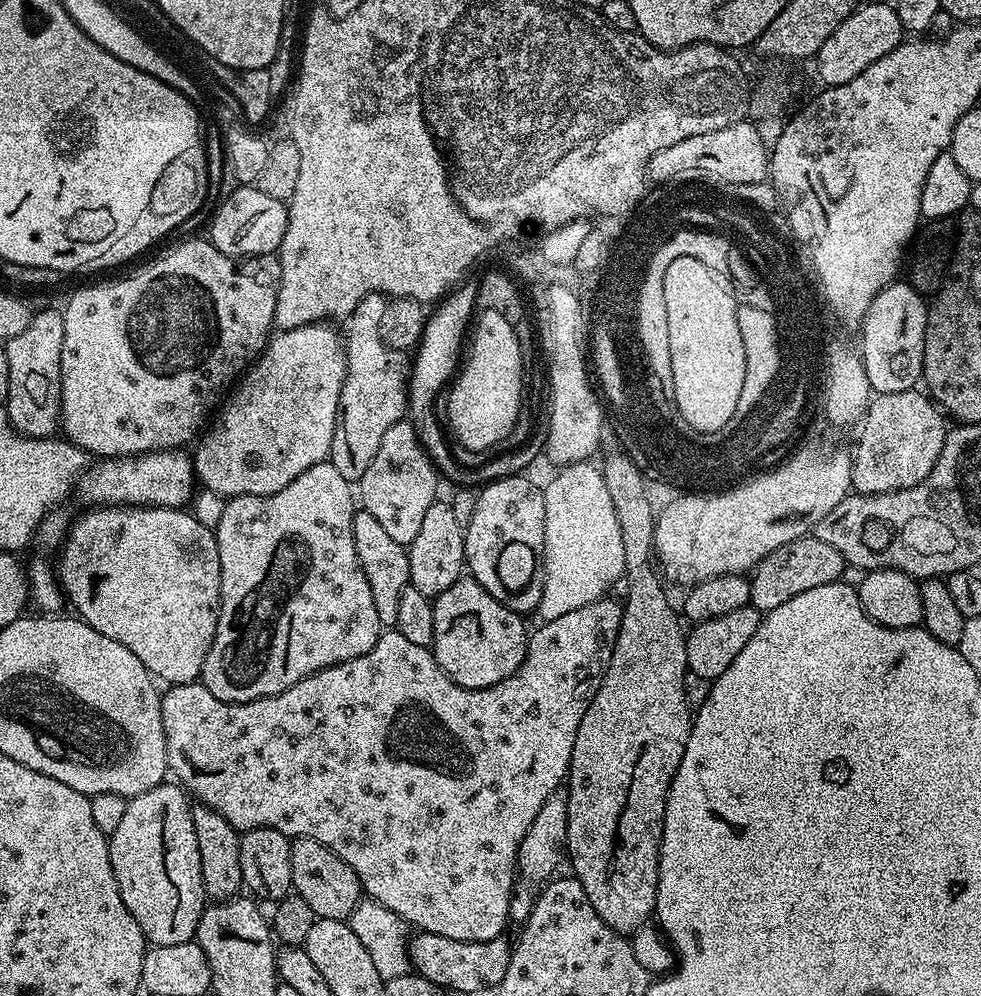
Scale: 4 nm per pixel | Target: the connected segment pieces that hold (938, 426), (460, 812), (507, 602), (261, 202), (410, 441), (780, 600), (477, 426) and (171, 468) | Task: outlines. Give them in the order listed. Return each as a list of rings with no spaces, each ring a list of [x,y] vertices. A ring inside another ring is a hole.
[[[921,392],[873,395],[868,413],[858,428],[860,441],[856,444],[856,456],[851,457],[852,488],[859,495],[877,496],[906,490],[910,486],[918,486],[934,470],[934,462],[938,462],[938,454],[942,454],[946,435],[945,413],[931,395]]]
[[[601,598],[590,602],[586,606],[582,606],[578,610],[570,610],[566,614],[562,614],[559,618],[553,620],[545,620],[539,626],[537,632],[533,631],[528,637],[528,653],[524,655],[522,666],[510,678],[506,678],[502,682],[498,682],[492,688],[463,688],[458,682],[454,682],[442,670],[442,666],[436,661],[436,657],[432,655],[431,648],[423,648],[422,646],[414,646],[414,642],[409,642],[406,638],[402,638],[402,634],[395,630],[381,631],[379,638],[376,640],[374,647],[366,654],[362,654],[353,660],[347,660],[341,664],[335,664],[329,668],[318,670],[312,676],[302,678],[294,686],[290,686],[286,690],[282,690],[273,696],[263,696],[260,700],[251,700],[245,704],[228,704],[224,700],[214,698],[214,694],[210,694],[210,690],[206,690],[206,686],[202,682],[193,682],[190,684],[173,684],[163,693],[160,705],[162,706],[162,722],[164,723],[164,733],[166,734],[166,750],[168,751],[168,770],[174,777],[199,803],[205,804],[206,807],[212,808],[218,814],[222,814],[222,818],[226,818],[236,827],[237,830],[247,830],[250,828],[273,828],[282,833],[283,836],[289,838],[299,838],[305,836],[314,842],[322,842],[322,846],[326,846],[330,850],[334,850],[334,854],[338,854],[338,858],[342,858],[342,862],[346,862],[346,866],[350,866],[354,870],[354,874],[358,874],[361,889],[376,903],[386,906],[394,915],[399,916],[405,925],[414,926],[413,929],[421,932],[429,932],[430,934],[438,934],[445,938],[465,940],[468,943],[486,943],[488,939],[494,939],[505,931],[504,927],[510,924],[508,911],[510,910],[510,902],[512,901],[512,889],[514,881],[517,879],[516,871],[516,855],[520,849],[522,838],[526,834],[526,830],[530,830],[530,822],[534,822],[534,818],[538,815],[538,810],[542,810],[542,804],[546,802],[558,789],[565,783],[568,767],[570,766],[570,758],[574,750],[574,734],[578,734],[578,722],[582,722],[582,714],[586,714],[586,710],[590,706],[590,702],[594,698],[594,694],[600,688],[600,677],[602,675],[602,656],[600,660],[600,644],[611,646],[615,640],[620,623],[622,622],[622,614],[624,613],[623,603],[619,599],[608,600],[609,598]]]
[[[524,474],[494,480],[479,489],[474,514],[464,529],[464,563],[473,580],[479,582],[502,606],[521,614],[535,613],[544,589],[544,494]]]
[[[236,186],[219,201],[220,209],[212,220],[210,243],[218,251],[233,258],[267,256],[279,249],[288,225],[288,209],[285,201],[262,194],[255,186]]]
[[[405,418],[386,430],[378,454],[374,454],[374,462],[366,466],[366,474],[362,474],[358,481],[358,500],[363,511],[374,514],[374,519],[386,529],[390,538],[394,538],[394,542],[407,546],[418,535],[426,510],[437,503],[436,480],[436,466],[428,457],[420,434],[411,419]]]
[[[815,534],[800,536],[794,542],[786,542],[786,546],[778,546],[778,550],[756,565],[750,576],[751,607],[757,608],[762,614],[778,610],[778,606],[788,604],[790,598],[798,598],[798,594],[806,590],[837,583],[845,567],[842,554],[838,554],[830,542],[822,542],[822,538]]]
[[[498,310],[481,311],[470,332],[466,359],[447,389],[447,427],[450,432],[452,427],[454,440],[456,435],[457,442],[472,452],[484,452],[495,444],[503,445],[519,417],[520,395],[524,392],[524,352],[520,349],[516,328],[517,325],[498,314]]]
[[[184,450],[143,452],[140,456],[108,458],[95,468],[89,467],[78,484],[78,496],[88,506],[147,506],[179,508],[194,496],[194,460]],[[185,503],[185,504],[184,504]]]

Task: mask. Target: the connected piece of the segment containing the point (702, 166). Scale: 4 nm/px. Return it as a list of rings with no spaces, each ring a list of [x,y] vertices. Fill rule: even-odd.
[[[741,122],[734,126],[726,126],[726,130],[710,130],[710,134],[694,134],[694,138],[686,138],[683,142],[677,142],[674,146],[666,146],[666,150],[658,150],[648,160],[648,170],[646,173],[649,181],[657,180],[664,184],[675,181],[676,175],[683,171],[699,171],[705,181],[720,181],[726,184],[740,183],[762,183],[770,176],[770,148],[764,139],[764,133],[759,127]]]

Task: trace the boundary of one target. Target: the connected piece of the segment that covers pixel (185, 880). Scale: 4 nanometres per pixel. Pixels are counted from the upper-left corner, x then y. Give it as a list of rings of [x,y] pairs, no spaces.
[[[165,782],[131,797],[118,830],[114,830],[108,836],[110,866],[114,870],[122,902],[126,902],[126,910],[130,910],[134,922],[138,922],[142,930],[145,941],[152,946],[178,946],[182,942],[192,940],[206,907],[198,838],[194,838],[193,805],[188,804],[189,797],[185,789],[171,783]]]

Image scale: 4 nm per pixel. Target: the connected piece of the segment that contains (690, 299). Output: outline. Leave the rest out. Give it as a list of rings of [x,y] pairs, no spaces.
[[[683,256],[674,258],[674,262],[666,269],[665,276],[665,304],[666,319],[670,330],[670,361],[673,366],[673,384],[674,398],[677,399],[678,410],[681,411],[682,418],[696,431],[704,433],[720,434],[732,424],[732,415],[738,406],[738,398],[742,394],[742,386],[748,381],[748,359],[746,358],[746,346],[742,342],[742,330],[738,330],[738,300],[728,293],[728,288],[723,284],[725,282],[714,270],[710,270],[704,263],[698,262],[695,258]]]

